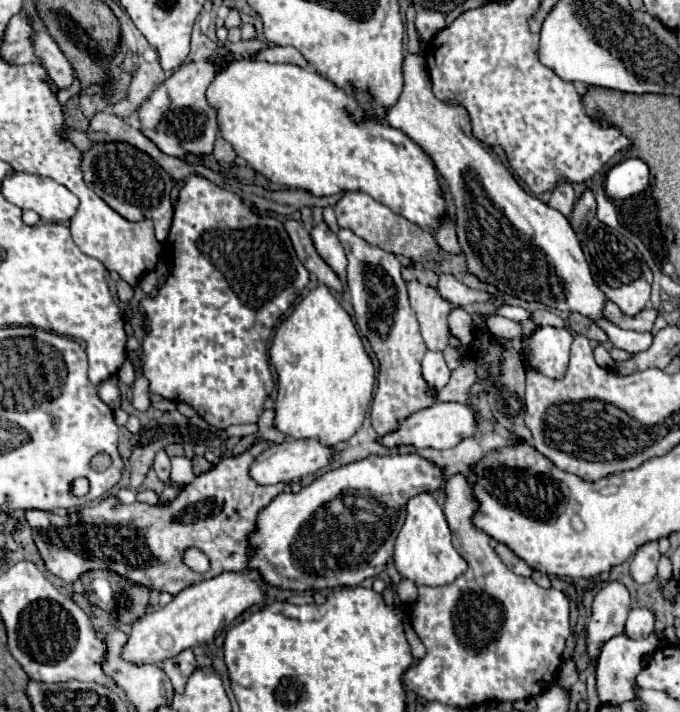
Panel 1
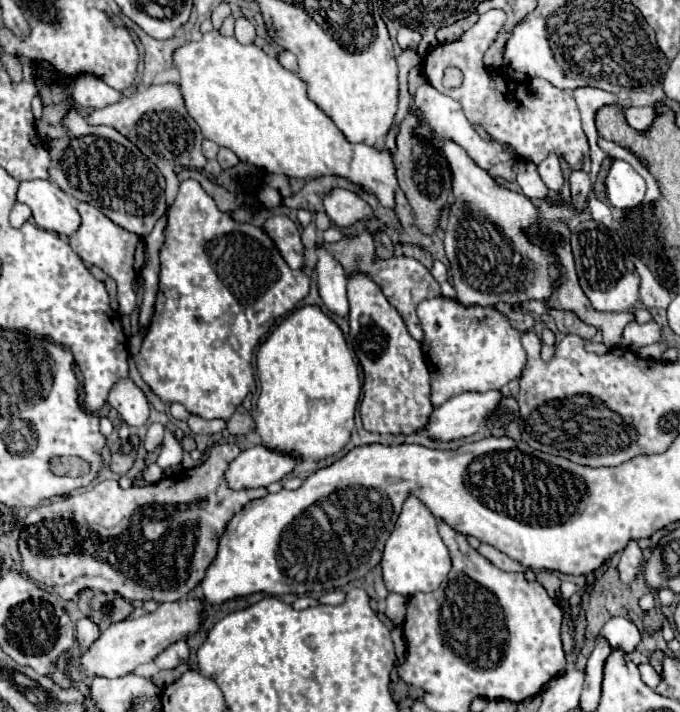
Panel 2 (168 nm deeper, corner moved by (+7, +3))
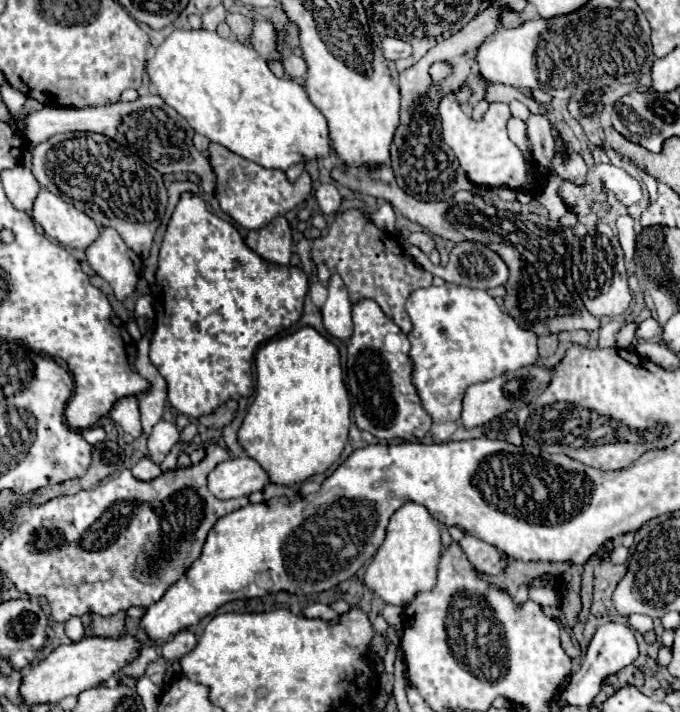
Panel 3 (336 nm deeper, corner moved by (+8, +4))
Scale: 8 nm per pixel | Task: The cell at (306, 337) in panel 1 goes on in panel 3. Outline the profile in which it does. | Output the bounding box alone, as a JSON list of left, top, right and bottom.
[238,327,350,485]

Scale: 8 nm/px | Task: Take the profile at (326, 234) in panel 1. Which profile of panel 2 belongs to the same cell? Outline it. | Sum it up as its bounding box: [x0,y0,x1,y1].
[315,248,349,318]

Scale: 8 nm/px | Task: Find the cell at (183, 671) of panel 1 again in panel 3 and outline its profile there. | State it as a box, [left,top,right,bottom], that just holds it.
[162,631,196,661]

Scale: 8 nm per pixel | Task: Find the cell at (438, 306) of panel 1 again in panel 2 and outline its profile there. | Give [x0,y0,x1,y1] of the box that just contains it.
[321,230,441,340]

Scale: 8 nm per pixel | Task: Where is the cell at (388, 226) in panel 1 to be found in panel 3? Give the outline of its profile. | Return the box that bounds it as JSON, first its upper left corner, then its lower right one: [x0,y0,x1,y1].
[316,183,342,215]

